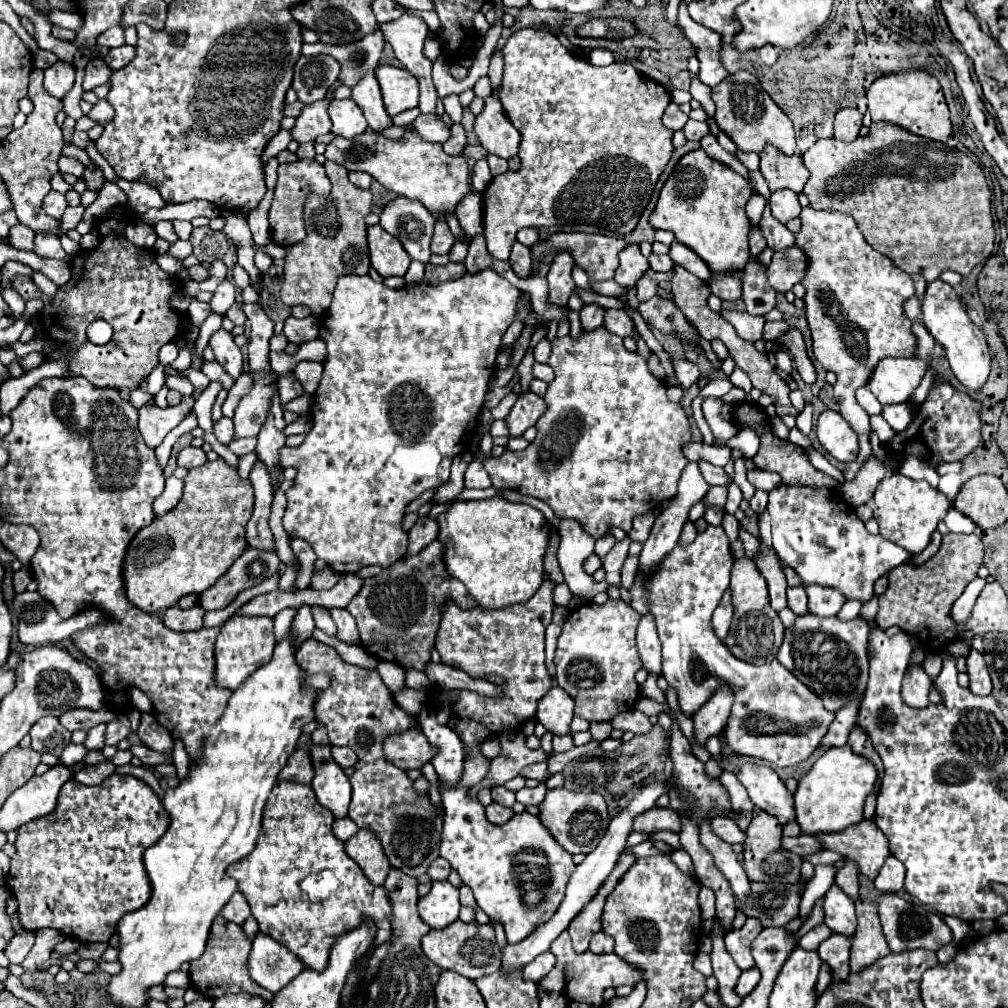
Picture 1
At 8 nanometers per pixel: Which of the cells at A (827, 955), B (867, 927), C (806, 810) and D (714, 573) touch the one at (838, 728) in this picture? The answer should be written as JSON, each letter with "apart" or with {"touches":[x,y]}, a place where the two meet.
{"A":"apart","B":"apart","C":{"touches":[835,747]},"D":{"touches":[828,729]}}

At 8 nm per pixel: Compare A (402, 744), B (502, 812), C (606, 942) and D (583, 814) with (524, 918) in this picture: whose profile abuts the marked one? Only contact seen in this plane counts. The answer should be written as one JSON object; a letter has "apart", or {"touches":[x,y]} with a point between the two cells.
{"A":{"touches":[430,745]},"B":{"touches":[494,823]},"C":"apart","D":{"touches":[554,837]}}

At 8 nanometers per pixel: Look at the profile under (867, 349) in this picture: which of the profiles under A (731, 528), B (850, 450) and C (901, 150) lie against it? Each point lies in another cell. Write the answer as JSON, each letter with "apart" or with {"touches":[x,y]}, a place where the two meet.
{"A":"apart","B":{"touches":[854,432]},"C":{"touches":[863,236]}}

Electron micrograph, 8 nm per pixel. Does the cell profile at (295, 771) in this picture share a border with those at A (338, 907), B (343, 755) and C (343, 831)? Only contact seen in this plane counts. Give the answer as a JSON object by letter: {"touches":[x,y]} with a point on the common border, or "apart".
{"A":{"touches":[295,781]},"B":"apart","C":"apart"}

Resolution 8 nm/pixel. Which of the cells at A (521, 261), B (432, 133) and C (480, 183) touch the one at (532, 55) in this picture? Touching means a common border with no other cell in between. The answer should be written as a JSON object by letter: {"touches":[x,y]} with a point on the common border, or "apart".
{"A":{"touches":[510,249]},"B":"apart","C":{"touches":[487,186]}}

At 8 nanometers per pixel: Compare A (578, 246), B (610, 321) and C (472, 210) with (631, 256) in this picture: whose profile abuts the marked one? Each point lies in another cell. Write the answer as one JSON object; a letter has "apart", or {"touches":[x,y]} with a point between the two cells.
{"A":{"touches":[618,259]},"B":"apart","C":"apart"}

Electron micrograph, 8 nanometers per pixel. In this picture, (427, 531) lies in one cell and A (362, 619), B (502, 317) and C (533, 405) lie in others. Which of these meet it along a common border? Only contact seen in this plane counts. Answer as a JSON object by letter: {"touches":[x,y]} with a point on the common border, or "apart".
{"A":{"touches":[423,548]},"B":{"touches":[407,542]},"C":"apart"}

